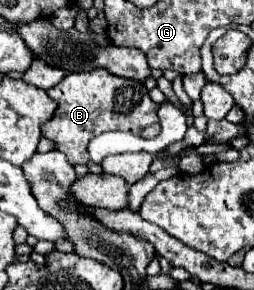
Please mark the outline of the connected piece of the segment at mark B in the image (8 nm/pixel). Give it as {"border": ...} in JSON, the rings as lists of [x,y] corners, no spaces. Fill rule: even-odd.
{"border":[[[102,67],[66,75],[62,83],[48,89],[48,95],[58,103],[58,107],[52,119],[42,125],[42,135],[52,139],[56,149],[62,151],[72,165],[88,163],[88,141],[104,131],[128,131],[140,137],[154,137],[160,133],[156,115],[158,105],[150,99],[148,89],[140,81],[110,75],[110,71]]]}

